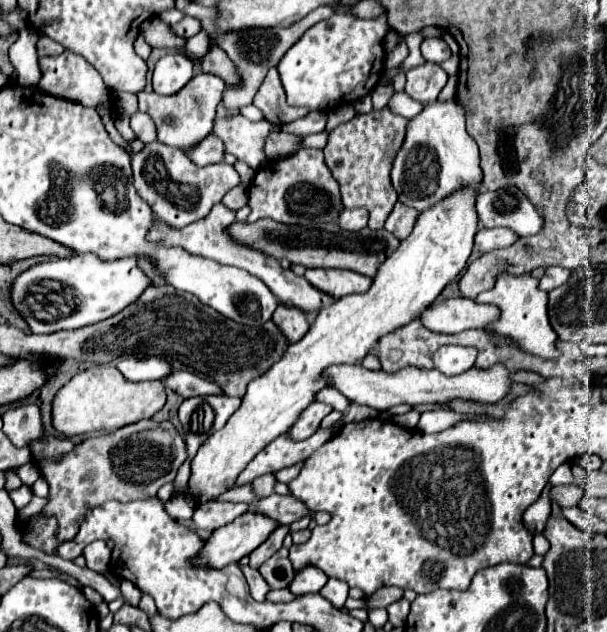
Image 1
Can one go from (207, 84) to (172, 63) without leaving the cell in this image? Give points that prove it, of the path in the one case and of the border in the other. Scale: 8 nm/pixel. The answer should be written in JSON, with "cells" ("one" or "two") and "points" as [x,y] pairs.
{"cells":"two","points":[[154,91],[162,96],[172,96],[172,94],[177,94],[182,90],[195,75]]}

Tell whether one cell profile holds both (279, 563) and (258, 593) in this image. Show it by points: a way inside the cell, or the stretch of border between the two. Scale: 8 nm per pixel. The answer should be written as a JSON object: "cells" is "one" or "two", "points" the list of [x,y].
{"cells":"two","points":[[259,569],[260,574],[264,577],[264,580],[266,580],[266,582],[270,585],[271,590]]}

